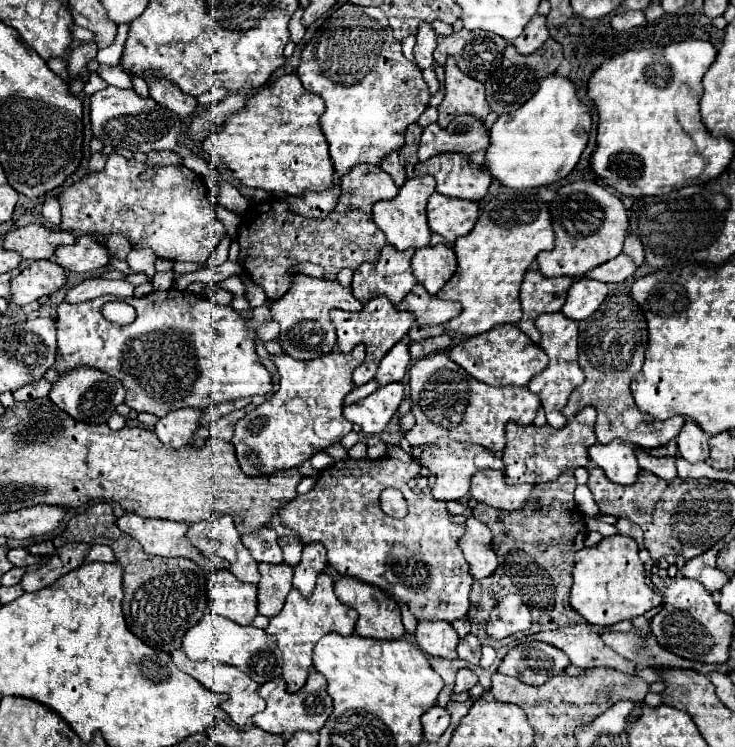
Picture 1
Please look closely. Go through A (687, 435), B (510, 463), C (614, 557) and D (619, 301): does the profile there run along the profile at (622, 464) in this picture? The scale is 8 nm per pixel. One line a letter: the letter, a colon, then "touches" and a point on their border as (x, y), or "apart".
A: apart
B: touches (588, 453)
C: apart
D: touches (619, 439)

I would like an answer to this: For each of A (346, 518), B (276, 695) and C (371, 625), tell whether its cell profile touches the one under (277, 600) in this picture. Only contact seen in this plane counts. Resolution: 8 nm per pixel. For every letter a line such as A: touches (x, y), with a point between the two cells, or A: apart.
A: apart
B: apart
C: apart

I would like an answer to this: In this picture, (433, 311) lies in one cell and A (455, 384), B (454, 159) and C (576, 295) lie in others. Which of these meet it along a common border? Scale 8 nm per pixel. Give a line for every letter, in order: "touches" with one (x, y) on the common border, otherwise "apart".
A: apart
B: apart
C: apart

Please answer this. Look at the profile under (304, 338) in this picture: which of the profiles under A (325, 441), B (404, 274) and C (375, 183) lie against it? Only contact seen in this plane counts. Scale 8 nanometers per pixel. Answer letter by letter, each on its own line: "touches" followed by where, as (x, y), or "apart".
A: touches (310, 359)
B: touches (356, 298)
C: touches (287, 290)

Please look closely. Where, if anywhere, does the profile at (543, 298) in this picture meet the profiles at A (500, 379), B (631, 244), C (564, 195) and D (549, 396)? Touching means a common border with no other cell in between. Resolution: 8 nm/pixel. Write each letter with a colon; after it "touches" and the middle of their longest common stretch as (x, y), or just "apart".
A: touches (526, 335)
B: apart
C: touches (555, 276)
D: touches (536, 327)

